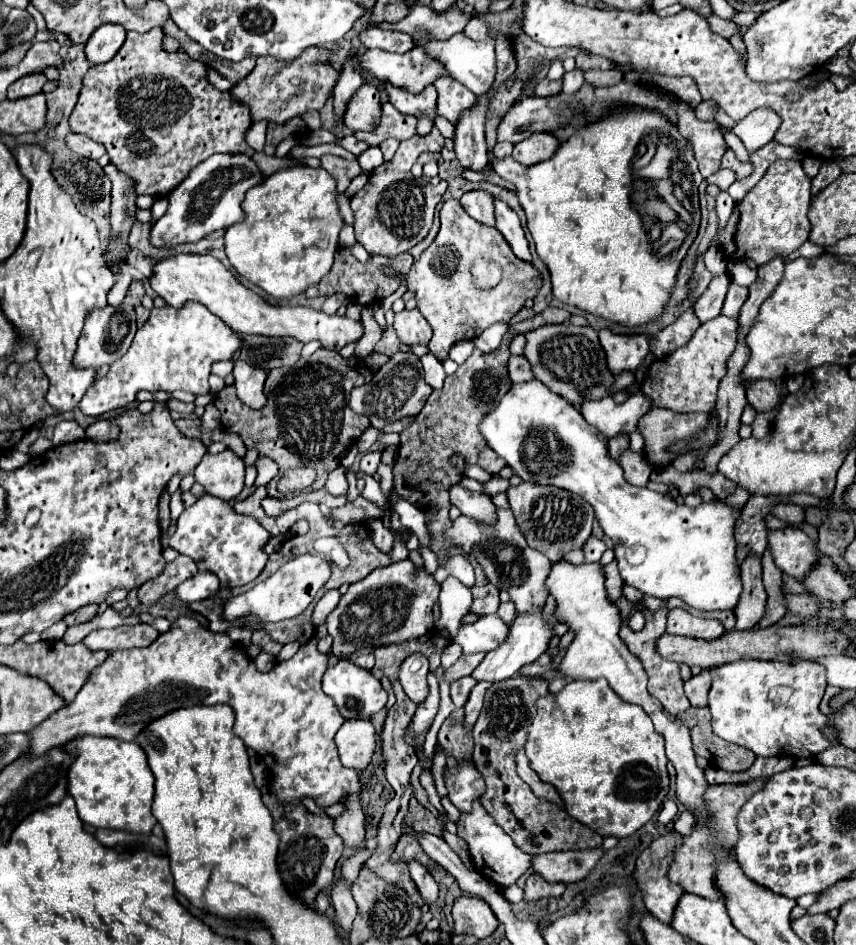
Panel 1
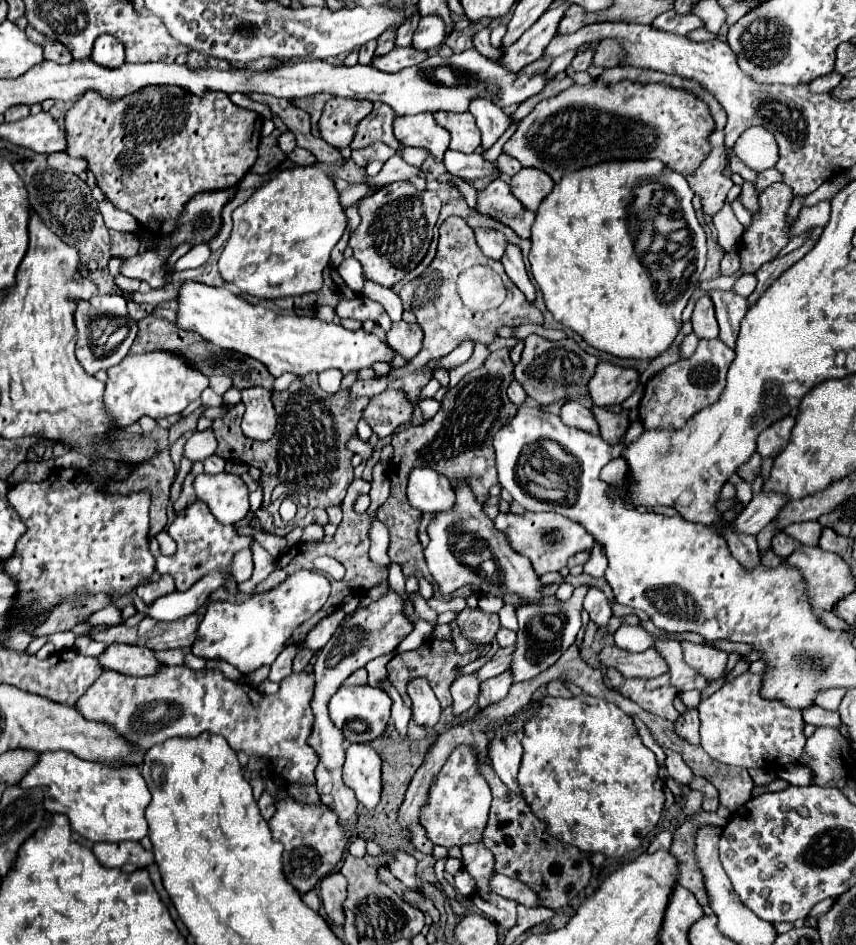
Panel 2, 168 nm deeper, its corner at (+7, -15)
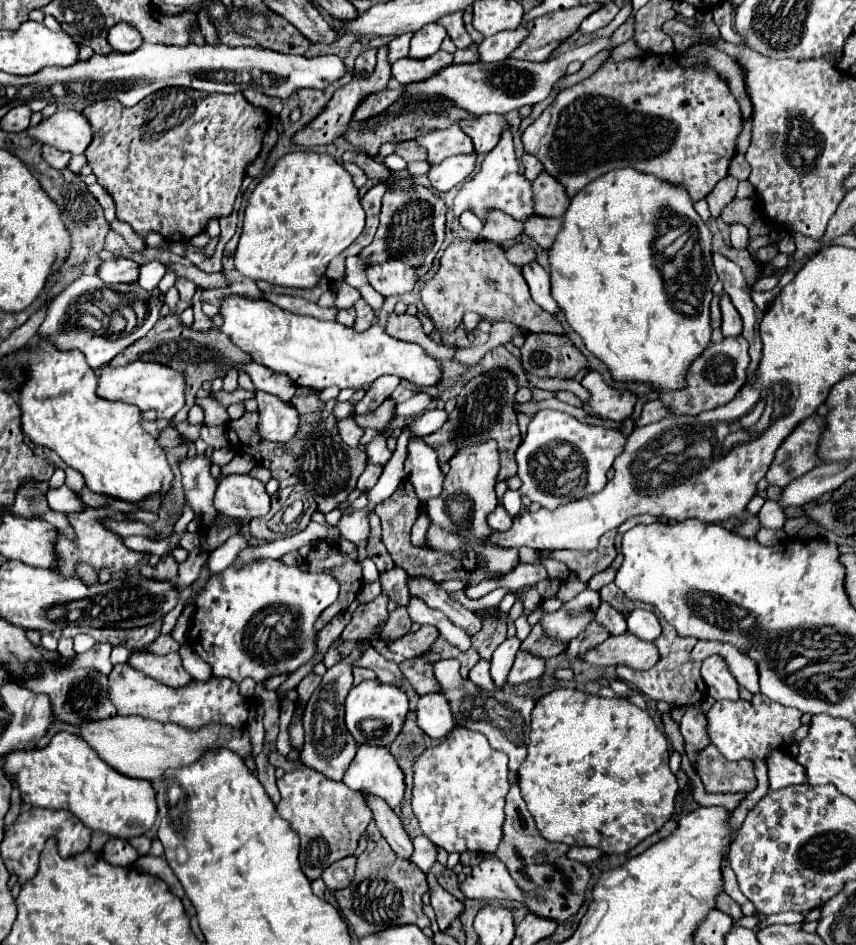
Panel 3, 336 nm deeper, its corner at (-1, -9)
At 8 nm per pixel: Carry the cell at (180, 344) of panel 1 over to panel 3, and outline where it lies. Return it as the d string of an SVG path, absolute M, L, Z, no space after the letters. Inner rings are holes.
M133 361L125 367L101 367L99 389L101 397L105 399L121 399L127 403L137 405L141 411L155 409L159 419L173 419L175 413L185 405L185 377L183 373L153 361Z

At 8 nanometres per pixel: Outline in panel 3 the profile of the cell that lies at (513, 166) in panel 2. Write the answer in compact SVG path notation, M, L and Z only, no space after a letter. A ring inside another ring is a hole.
M523 153L523 155L521 155L521 165L525 167L525 177L527 177L529 181L533 181L533 179L543 171L543 165L539 163L539 159L533 157L533 155L529 155L529 153Z

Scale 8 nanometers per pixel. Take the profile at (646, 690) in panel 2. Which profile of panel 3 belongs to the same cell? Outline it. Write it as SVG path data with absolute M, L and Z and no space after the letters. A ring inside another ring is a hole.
M661 621L661 625L663 625L663 637L657 639L657 649L659 649L661 661L649 671L635 671L635 669L629 669L625 665L619 665L617 677L621 681L629 683L631 687L635 687L637 691L641 691L643 695L647 695L649 699L665 701L671 707L681 707L681 705L703 701L707 691L705 691L705 683L701 679L701 673L699 673L701 663L689 661L689 649L697 641L693 637L679 637L671 625L665 625L665 621Z

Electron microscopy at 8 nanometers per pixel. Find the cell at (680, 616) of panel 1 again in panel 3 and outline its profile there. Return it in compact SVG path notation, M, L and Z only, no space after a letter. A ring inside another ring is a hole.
M709 655L707 659L703 659L701 675L707 685L707 693L713 699L739 699L737 681L723 657Z

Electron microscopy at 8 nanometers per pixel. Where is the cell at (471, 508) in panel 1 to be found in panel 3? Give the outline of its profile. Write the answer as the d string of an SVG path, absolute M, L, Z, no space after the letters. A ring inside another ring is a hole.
M421 439L409 441L407 449L409 455L405 461L405 477L413 483L419 501L425 503L431 497L439 497L443 493L445 473L437 463L437 453Z

